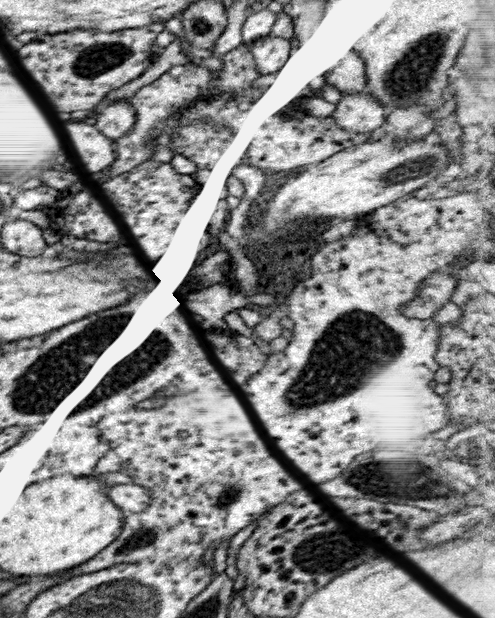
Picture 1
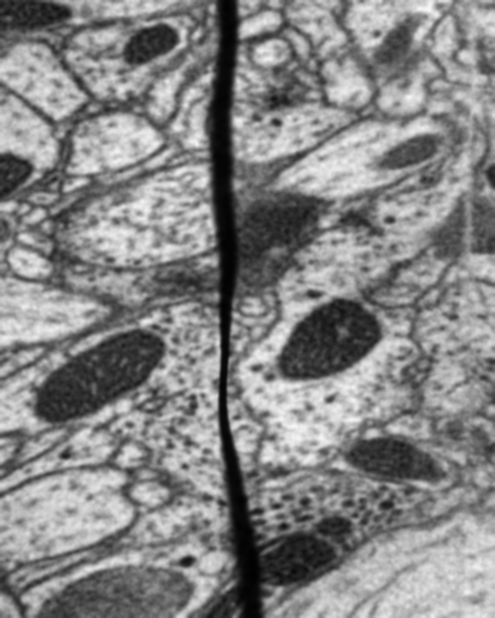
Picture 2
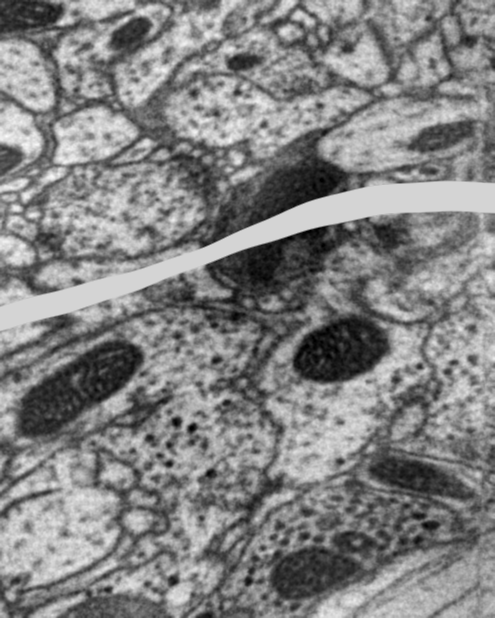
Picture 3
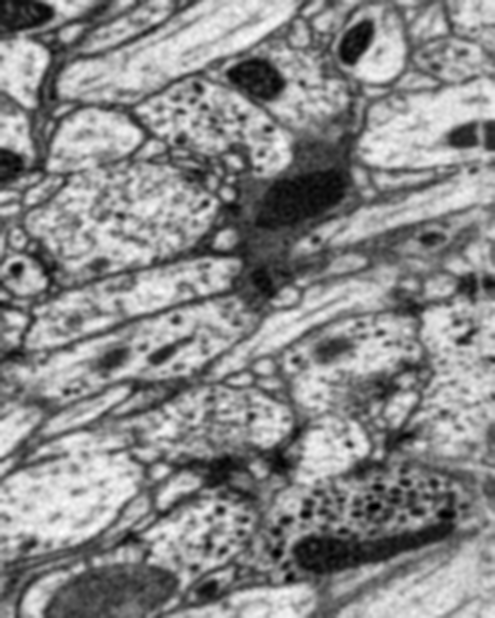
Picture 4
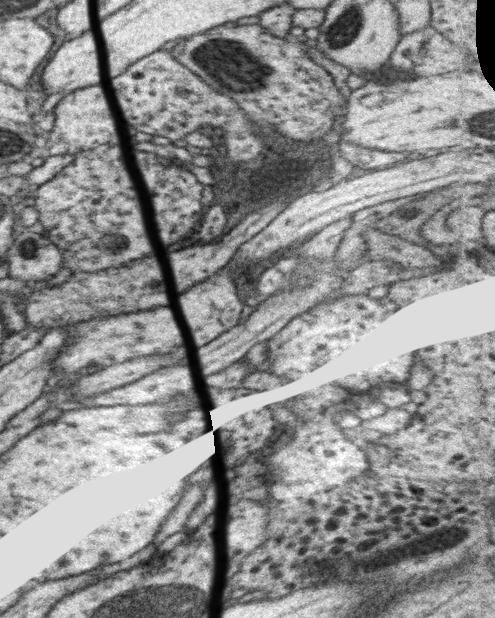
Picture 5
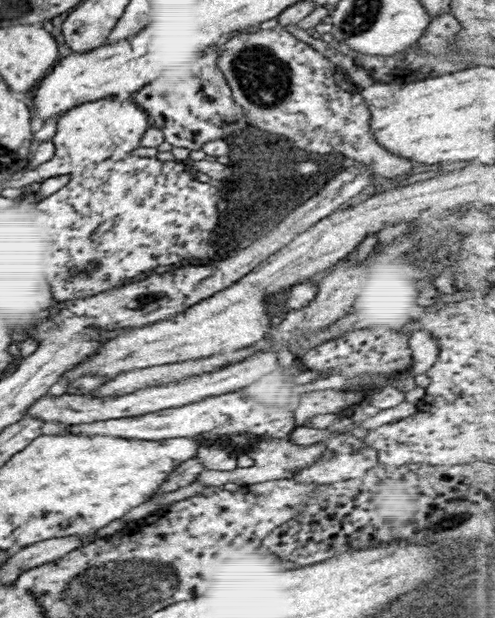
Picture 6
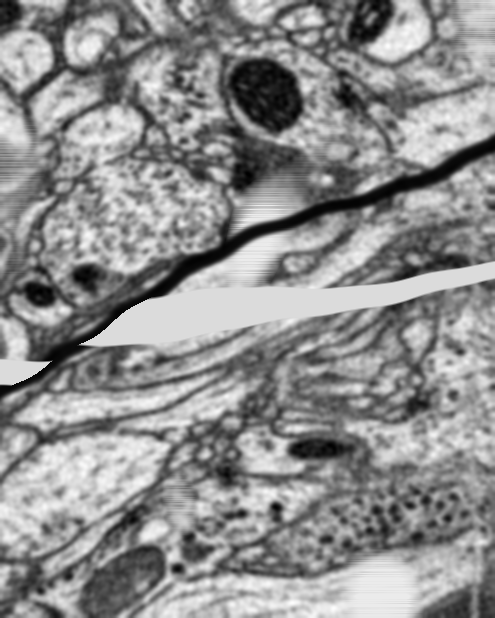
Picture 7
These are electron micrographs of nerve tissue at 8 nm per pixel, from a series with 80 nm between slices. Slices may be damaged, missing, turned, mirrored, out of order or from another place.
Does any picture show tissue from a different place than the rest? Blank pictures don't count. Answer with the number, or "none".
none

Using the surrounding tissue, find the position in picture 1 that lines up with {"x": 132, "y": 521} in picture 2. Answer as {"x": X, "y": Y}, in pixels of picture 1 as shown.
{"x": 126, "y": 528}

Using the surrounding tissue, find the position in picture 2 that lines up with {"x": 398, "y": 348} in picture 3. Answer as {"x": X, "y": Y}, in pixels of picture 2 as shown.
{"x": 383, "y": 335}

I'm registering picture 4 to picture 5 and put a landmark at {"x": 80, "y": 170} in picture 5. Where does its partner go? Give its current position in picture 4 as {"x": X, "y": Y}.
{"x": 68, "y": 191}

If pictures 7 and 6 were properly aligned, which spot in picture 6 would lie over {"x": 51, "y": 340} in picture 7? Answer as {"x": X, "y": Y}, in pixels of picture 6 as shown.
{"x": 36, "y": 333}

